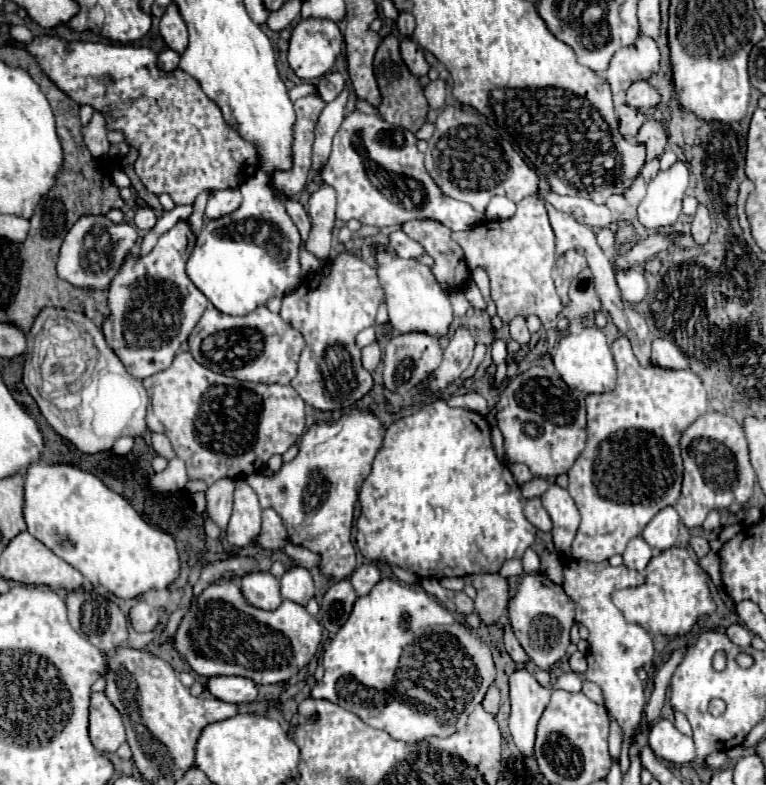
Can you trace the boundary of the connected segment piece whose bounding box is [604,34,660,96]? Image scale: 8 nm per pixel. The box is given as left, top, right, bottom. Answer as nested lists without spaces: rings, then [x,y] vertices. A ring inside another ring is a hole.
[[[640,34],[634,46],[622,48],[614,54],[610,68],[606,70],[606,80],[612,86],[614,96],[624,94],[630,84],[648,80],[660,70],[660,50],[652,38]]]

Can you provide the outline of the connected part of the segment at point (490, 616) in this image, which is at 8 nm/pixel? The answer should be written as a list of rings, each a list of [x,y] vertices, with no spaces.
[[[474,574],[470,576],[472,586],[476,588],[476,612],[484,624],[494,624],[508,606],[510,586],[508,580],[500,574]]]

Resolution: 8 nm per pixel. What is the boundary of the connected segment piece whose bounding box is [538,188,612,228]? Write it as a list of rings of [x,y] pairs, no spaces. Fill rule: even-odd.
[[[546,188],[538,190],[538,196],[546,202],[550,202],[556,210],[566,212],[568,216],[572,216],[576,222],[584,222],[592,228],[602,228],[602,226],[610,226],[612,224],[612,214],[606,206],[598,206],[588,198],[580,198],[580,196],[558,196]]]

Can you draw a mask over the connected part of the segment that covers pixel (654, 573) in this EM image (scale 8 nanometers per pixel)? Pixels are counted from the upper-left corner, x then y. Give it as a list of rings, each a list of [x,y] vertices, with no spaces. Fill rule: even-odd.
[[[672,546],[652,560],[646,566],[646,582],[634,588],[614,592],[614,604],[632,624],[640,624],[650,634],[664,636],[686,636],[692,632],[694,624],[702,616],[710,616],[716,610],[716,602],[710,592],[710,576],[698,564],[690,550]]]

